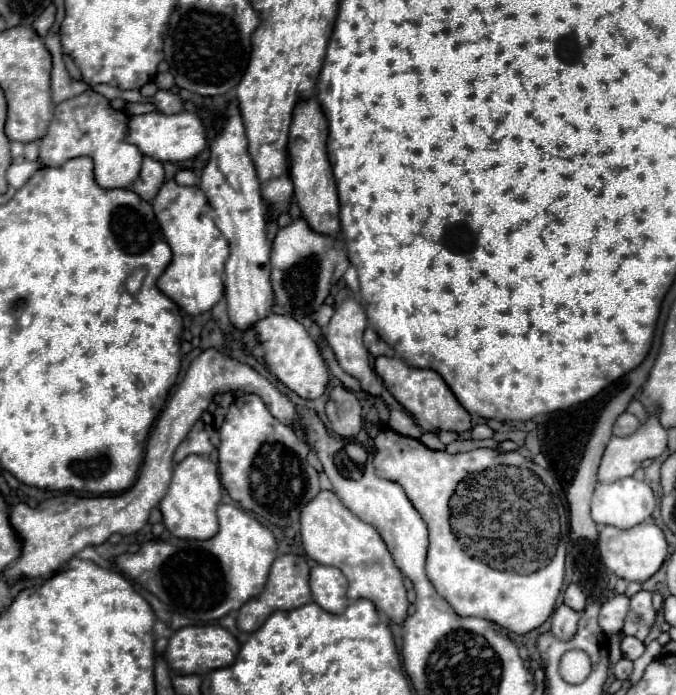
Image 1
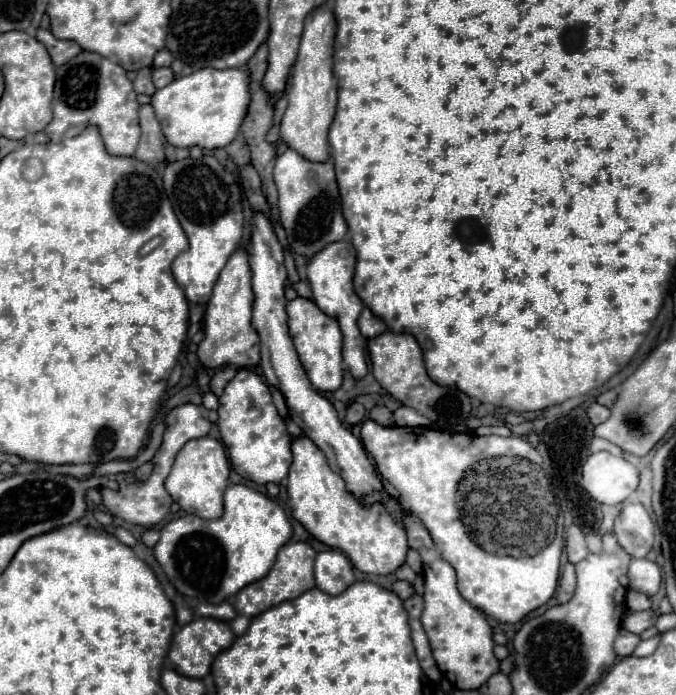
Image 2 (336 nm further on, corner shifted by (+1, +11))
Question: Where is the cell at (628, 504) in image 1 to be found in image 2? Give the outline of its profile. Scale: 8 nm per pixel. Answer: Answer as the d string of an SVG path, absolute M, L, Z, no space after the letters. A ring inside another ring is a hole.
M595 452L583 464L583 488L601 504L621 504L637 484L637 468L611 452Z

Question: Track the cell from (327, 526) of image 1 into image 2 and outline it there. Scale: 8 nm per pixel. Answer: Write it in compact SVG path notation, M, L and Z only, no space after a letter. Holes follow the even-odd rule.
M307 436L293 438L291 452L293 462L287 474L287 492L293 504L293 516L317 540L345 552L353 566L365 574L389 574L405 564L409 550L405 530L381 502L365 508L347 490L345 480L329 468L325 454Z

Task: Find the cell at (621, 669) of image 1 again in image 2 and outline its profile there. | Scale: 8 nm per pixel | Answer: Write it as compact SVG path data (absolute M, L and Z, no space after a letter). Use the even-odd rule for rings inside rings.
M621 630L617 640L615 640L615 652L623 658L623 656L631 656L633 650L637 648L637 644L641 642L641 638L637 634L631 634L627 630Z

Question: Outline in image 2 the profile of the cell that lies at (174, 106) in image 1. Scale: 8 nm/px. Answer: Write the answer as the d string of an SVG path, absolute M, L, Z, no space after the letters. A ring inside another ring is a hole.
M153 68L153 84L155 88L163 88L165 84L173 82L175 74L171 68Z

